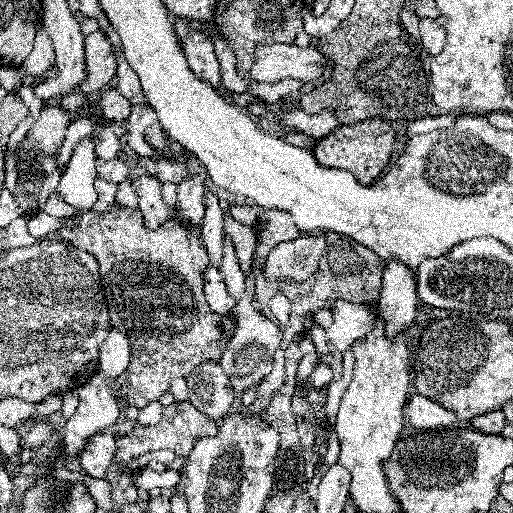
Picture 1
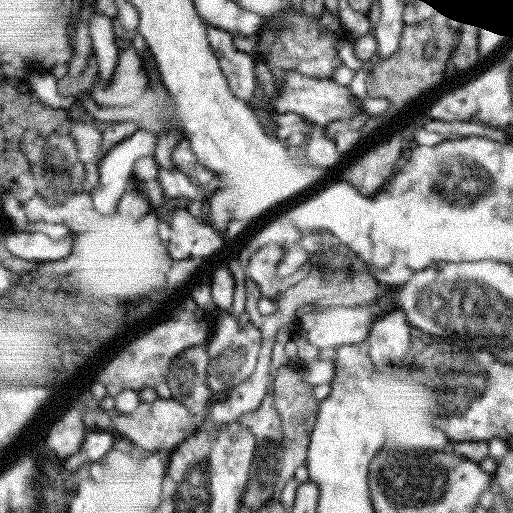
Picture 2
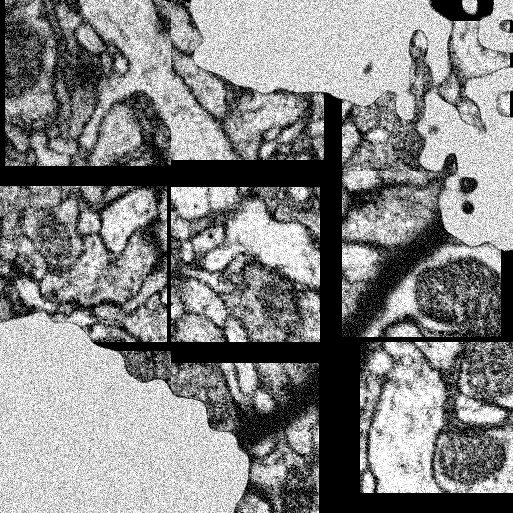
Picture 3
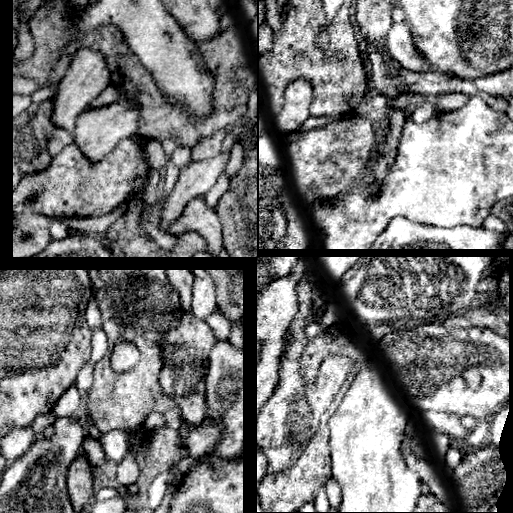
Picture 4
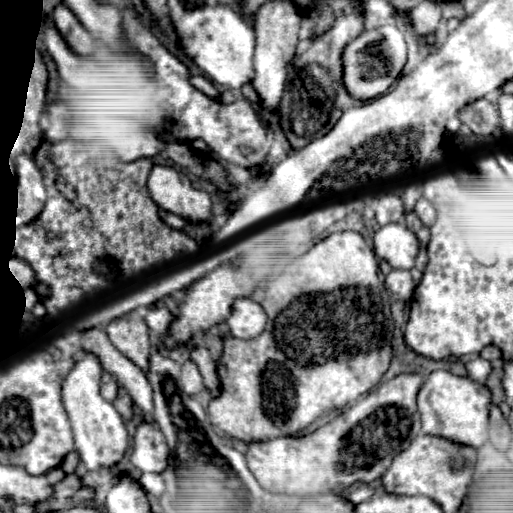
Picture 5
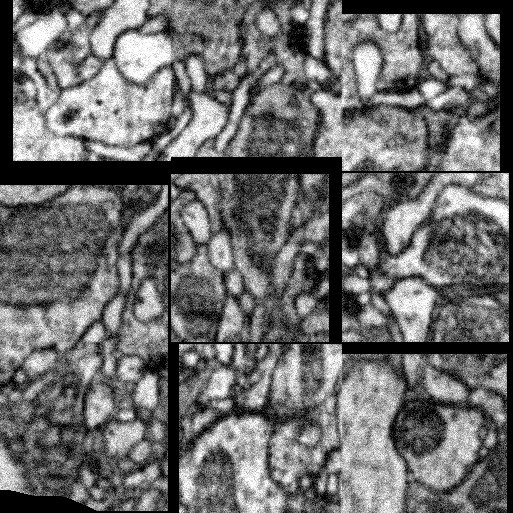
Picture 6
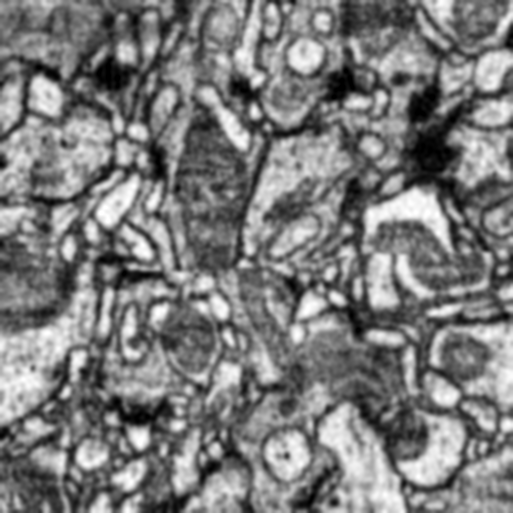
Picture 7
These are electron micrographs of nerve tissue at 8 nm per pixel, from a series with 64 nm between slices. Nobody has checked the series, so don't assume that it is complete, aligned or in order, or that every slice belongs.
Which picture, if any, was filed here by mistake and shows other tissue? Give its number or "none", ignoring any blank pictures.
5

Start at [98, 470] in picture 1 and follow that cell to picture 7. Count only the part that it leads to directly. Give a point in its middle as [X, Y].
[92, 454]

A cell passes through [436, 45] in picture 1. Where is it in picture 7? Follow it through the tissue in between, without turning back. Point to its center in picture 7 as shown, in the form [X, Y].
[451, 79]

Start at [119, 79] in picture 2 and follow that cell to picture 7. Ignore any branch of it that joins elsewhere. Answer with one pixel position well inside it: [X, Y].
[10, 109]

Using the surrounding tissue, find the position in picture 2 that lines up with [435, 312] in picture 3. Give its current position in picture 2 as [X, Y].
[424, 315]

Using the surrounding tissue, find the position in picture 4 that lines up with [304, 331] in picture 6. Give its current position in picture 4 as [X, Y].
[314, 357]

